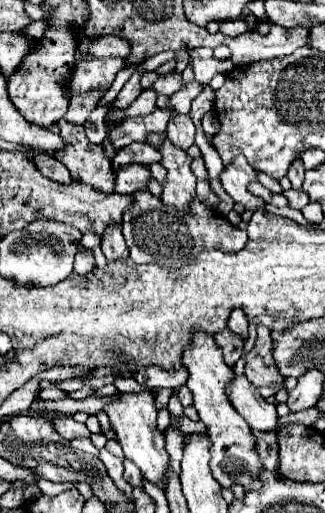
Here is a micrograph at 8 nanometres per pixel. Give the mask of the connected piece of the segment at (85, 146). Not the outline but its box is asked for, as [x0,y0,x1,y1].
[55,118,115,194]

